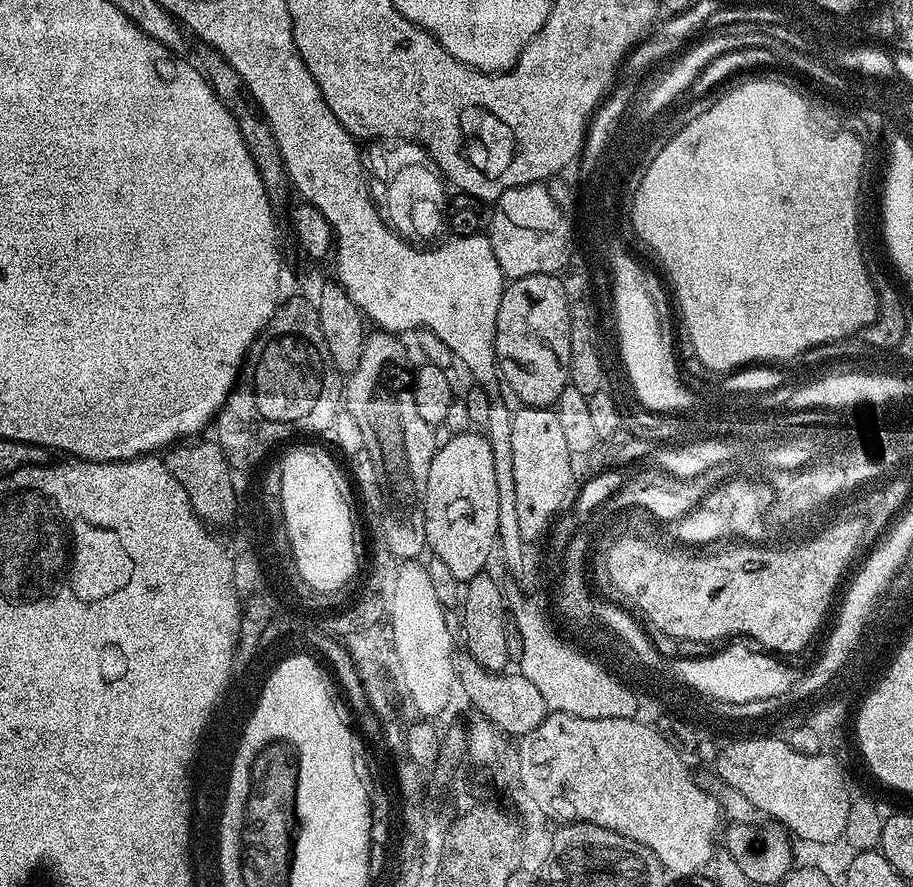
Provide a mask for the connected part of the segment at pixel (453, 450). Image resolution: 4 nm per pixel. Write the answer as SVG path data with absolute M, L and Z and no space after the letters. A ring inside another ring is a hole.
M476 430L449 435L448 441L437 447L430 462L430 478L426 478L426 514L427 551L440 559L440 564L459 582L473 580L481 575L498 544L498 485L494 482L494 454L490 454L490 442L487 435L480 436Z

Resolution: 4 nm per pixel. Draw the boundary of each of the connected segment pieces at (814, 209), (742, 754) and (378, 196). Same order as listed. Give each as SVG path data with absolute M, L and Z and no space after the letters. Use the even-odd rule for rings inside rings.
M757 78L748 79L743 85L741 92L732 92L729 100L723 100L722 106L718 106L714 110L714 114L708 115L702 122L692 124L692 128L688 132L684 132L681 140L676 140L674 146L669 146L668 153L660 156L658 166L651 171L650 178L644 179L642 186L642 196L636 204L635 217L636 225L642 230L643 236L647 237L647 245L649 253L656 254L660 259L660 264L665 268L667 279L670 280L676 276L676 287L671 291L674 293L675 307L681 308L684 312L686 320L682 323L683 330L688 331L688 340L692 343L692 352L700 359L700 364L704 368L709 368L709 373L725 374L729 369L728 364L740 364L746 362L749 366L755 365L755 360L792 360L795 356L803 354L807 348L812 350L819 349L822 341L833 341L844 337L855 337L857 334L863 333L869 324L875 324L878 319L878 313L882 303L881 297L878 295L878 288L872 284L872 275L868 270L868 260L866 252L860 249L860 236L862 237L862 204L859 196L859 180L854 174L860 172L860 148L854 146L854 142L850 138L837 138L832 140L824 132L815 132L812 128L812 119L804 113L804 107L798 106L798 102L794 98L790 98L790 93L785 90L784 84L776 80L757 80Z
M753 740L752 744L736 744L736 748L724 751L724 756L717 756L714 772L722 778L722 782L726 782L726 786L734 786L734 790L739 790L749 802L754 802L767 819L768 816L772 819L769 821L783 826L797 841L832 844L843 837L846 817L854 799L853 793L848 793L848 780L836 759L835 755L798 753L783 742L772 744L772 740Z
M386 142L384 158L366 156L368 191L385 224L398 236L412 242L432 240L446 228L446 205L449 193L444 193L446 181L440 169L428 155L428 149L411 142Z

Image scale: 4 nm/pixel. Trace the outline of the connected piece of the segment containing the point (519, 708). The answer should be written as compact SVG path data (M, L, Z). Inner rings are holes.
M464 658L458 664L458 688L464 691L464 696L477 708L479 715L487 720L497 733L513 738L530 734L534 726L538 726L548 717L549 709L541 692L532 683L519 674L501 674L491 672L481 666L477 660Z

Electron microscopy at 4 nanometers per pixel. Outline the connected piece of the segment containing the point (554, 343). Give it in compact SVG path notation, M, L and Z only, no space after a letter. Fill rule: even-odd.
M530 274L526 278L511 281L502 294L496 323L496 367L501 381L520 399L521 405L535 408L548 400L558 398L569 384L570 362L570 314L566 291L559 275Z

